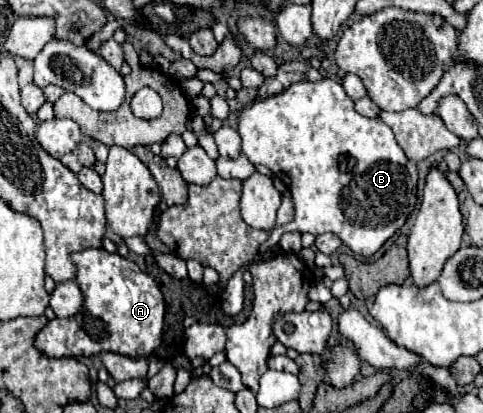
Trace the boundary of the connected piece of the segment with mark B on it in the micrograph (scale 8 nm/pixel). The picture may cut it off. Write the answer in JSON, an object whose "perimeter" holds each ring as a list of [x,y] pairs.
{"perimeter":[[[335,79],[317,83],[303,81],[287,91],[255,101],[237,111],[237,131],[241,135],[241,151],[253,165],[267,165],[291,191],[295,203],[295,219],[289,225],[275,227],[269,245],[277,243],[277,235],[285,231],[299,233],[335,233],[357,255],[371,257],[383,243],[403,227],[417,203],[417,167],[397,145],[393,131],[381,119],[369,119],[353,109],[353,99]]]}

